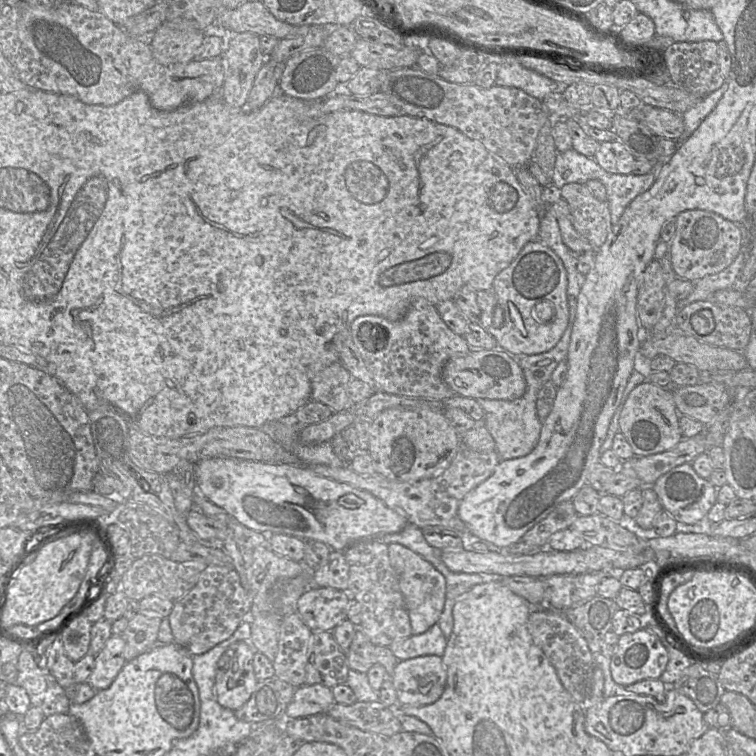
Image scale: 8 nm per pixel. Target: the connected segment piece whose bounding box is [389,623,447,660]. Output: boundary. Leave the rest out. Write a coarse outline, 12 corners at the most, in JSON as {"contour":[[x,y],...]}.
{"contour":[[436,623],[419,635],[394,640],[398,660],[441,657],[447,639]]}

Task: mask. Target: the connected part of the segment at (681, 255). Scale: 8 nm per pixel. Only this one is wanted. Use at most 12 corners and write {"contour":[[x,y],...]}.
{"contour":[[700,209],[675,218],[676,277],[696,282],[741,251],[740,225]]}

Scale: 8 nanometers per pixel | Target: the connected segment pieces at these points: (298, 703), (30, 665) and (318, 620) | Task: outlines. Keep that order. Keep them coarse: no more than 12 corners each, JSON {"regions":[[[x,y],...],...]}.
{"regions":[[[305,684],[285,706],[285,718],[327,713],[331,688]],[[27,649],[16,685],[45,717],[68,713],[71,700]],[[310,585],[297,613],[312,632],[347,619],[345,591]]]}

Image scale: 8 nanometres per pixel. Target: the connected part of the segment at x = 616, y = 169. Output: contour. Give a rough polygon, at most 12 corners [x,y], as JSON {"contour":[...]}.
{"contour":[[619,139],[602,142],[593,159],[612,174],[632,174],[636,159]]}

